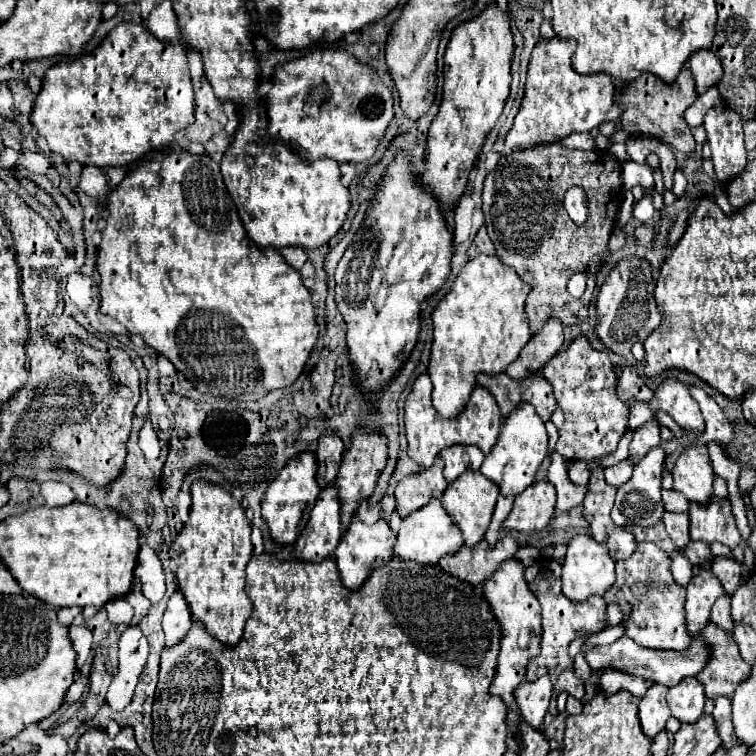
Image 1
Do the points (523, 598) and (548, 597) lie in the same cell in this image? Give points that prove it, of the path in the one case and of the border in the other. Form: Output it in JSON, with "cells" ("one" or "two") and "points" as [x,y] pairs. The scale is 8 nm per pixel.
{"cells":"two","points":[[526,678],[529,663],[539,656],[543,634],[541,604],[537,601],[537,597],[531,593],[525,581],[524,570],[526,568]]}

